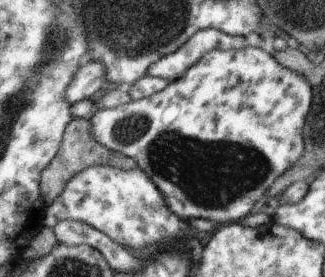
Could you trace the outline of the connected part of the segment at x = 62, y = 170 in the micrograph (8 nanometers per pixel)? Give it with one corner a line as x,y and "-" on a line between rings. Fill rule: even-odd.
72,119
65,128
58,154
41,174
40,190
43,201
49,204
63,191
64,185
81,170
92,165
110,165
126,171
137,167
136,162
118,151
110,150
91,135
91,122
88,119

